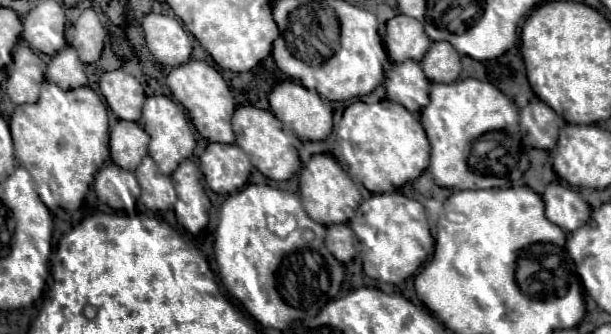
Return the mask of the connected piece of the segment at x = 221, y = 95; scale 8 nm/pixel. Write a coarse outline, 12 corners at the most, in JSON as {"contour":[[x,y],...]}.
{"contour":[[204,60],[166,76],[200,136],[234,142],[236,104]]}

